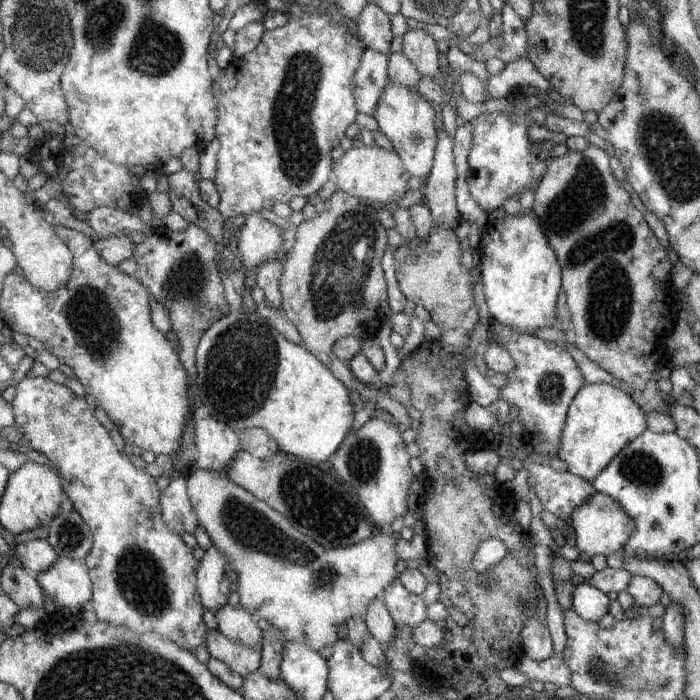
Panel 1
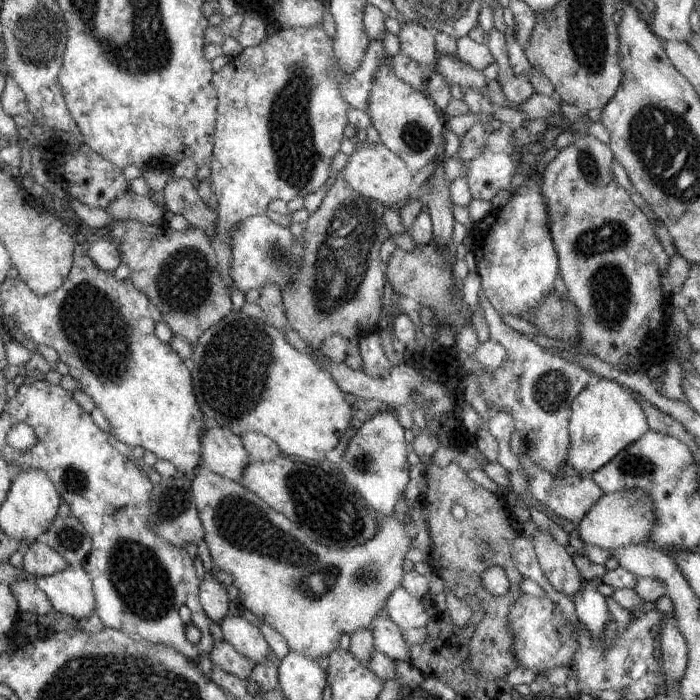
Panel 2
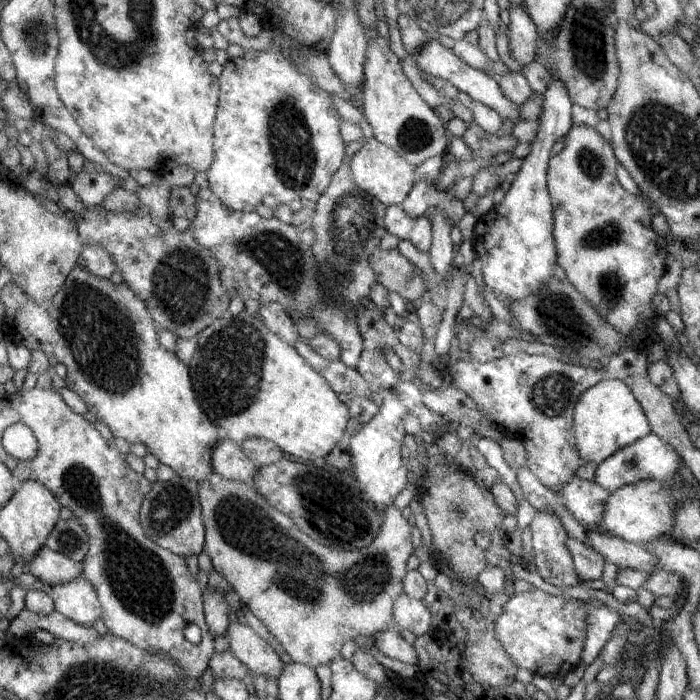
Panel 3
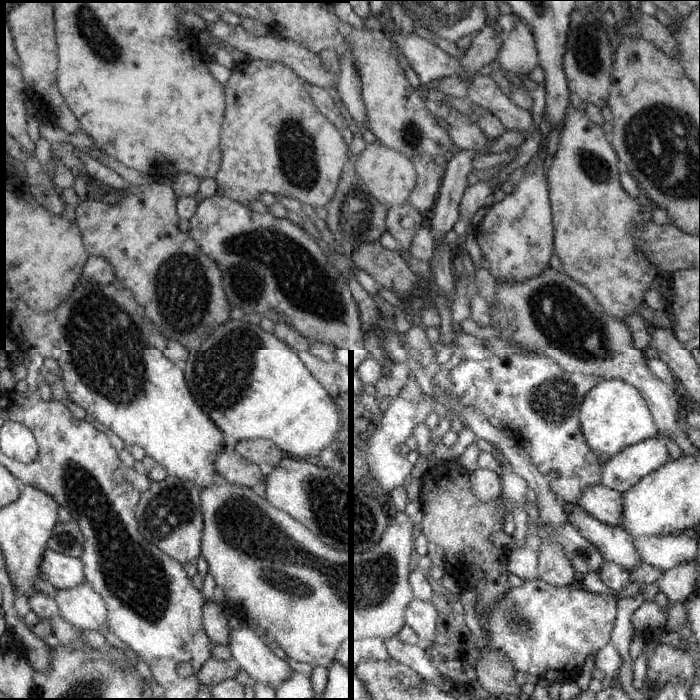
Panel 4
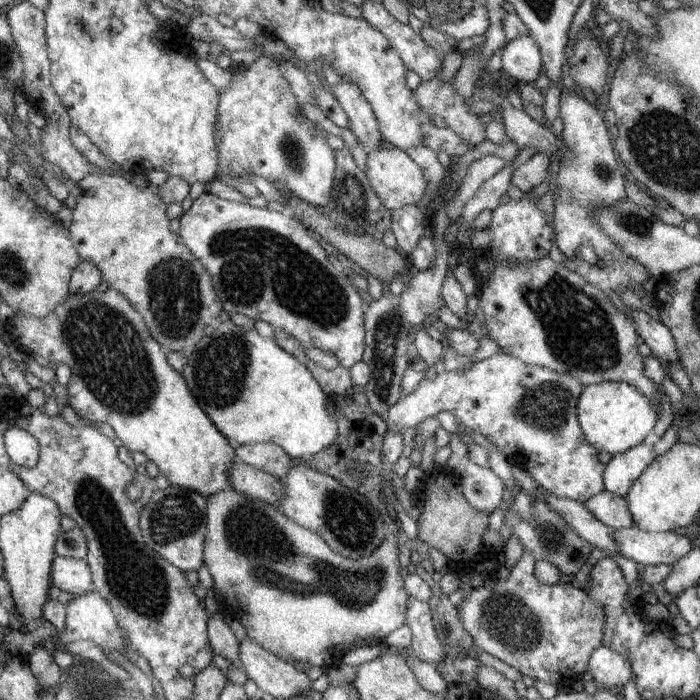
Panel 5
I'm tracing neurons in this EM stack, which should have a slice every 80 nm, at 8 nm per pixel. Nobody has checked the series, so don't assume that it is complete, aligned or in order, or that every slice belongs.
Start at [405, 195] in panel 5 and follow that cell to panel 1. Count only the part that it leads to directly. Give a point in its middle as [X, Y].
[376, 174]

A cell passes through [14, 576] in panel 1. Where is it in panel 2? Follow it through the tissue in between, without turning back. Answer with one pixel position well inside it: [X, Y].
[31, 599]

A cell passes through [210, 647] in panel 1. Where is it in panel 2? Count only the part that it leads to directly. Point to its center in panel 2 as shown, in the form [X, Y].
[225, 657]

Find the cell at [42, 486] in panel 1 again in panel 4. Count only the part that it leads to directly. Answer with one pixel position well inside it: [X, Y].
[23, 529]

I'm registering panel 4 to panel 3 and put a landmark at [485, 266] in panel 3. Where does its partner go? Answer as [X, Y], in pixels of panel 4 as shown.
[484, 266]

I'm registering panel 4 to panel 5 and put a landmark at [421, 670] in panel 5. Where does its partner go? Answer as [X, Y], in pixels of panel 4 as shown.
[425, 670]

